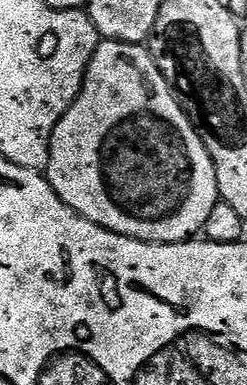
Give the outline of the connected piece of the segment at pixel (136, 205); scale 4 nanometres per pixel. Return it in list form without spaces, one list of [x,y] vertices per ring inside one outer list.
[[[101,41],[84,74],[84,83],[79,96],[54,128],[50,140],[46,177],[54,192],[67,206],[77,210],[83,218],[88,218],[94,224],[112,230],[115,234],[137,238],[143,242],[187,242],[195,239],[203,231],[206,219],[210,217],[210,212],[214,212],[216,203],[220,201],[220,193],[210,152],[206,152],[206,144],[202,144],[198,132],[192,126],[192,121],[188,119],[187,109],[172,95],[172,90],[164,77],[166,77],[165,71],[160,70],[158,64],[152,59],[151,49],[143,45],[135,46],[129,42]]]

